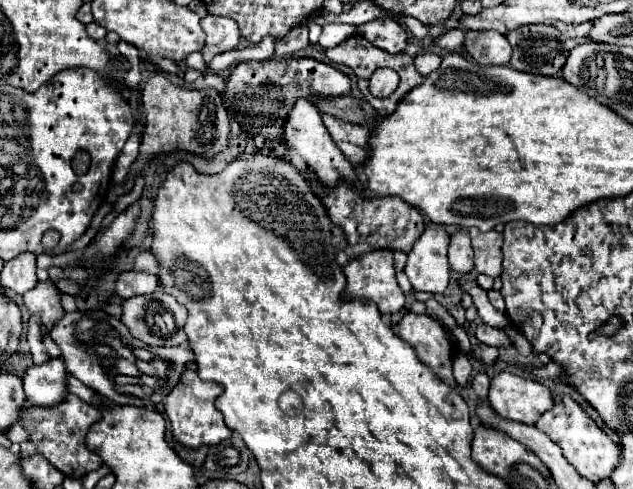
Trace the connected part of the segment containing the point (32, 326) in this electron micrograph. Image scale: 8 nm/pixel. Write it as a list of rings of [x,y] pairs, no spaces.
[[[30,317],[30,321],[28,321],[28,345],[30,345],[30,353],[34,357],[34,363],[50,361],[50,355],[46,353],[42,339],[40,339],[40,329],[36,323],[36,317]]]

